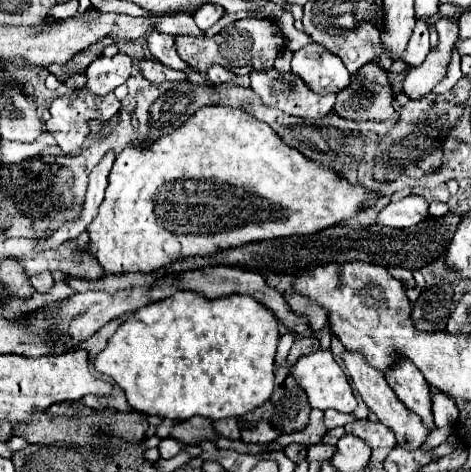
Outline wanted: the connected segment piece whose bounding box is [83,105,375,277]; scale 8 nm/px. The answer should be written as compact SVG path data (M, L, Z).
M213 105L213 107L203 107L199 109L181 129L169 133L169 135L161 135L159 139L155 139L149 149L137 149L137 147L127 147L123 149L115 163L113 169L109 173L109 187L105 191L105 199L99 205L99 213L95 215L95 219L91 221L91 225L87 227L89 233L89 243L83 249L85 253L93 255L97 259L97 263L103 267L103 277L109 275L121 275L121 273L159 273L163 271L169 263L181 259L181 257L195 257L195 255L215 255L217 251L223 249L231 249L231 247L239 247L245 243L253 243L253 241L265 241L265 239L277 239L277 237L289 237L289 235L309 235L309 233L317 233L317 229L327 229L337 225L343 219L355 217L357 213L361 213L363 203L373 201L375 193L363 189L361 185L349 185L345 179L341 179L339 175L335 175L333 171L319 167L315 161L309 161L305 157L301 157L301 153L297 153L295 149L291 149L289 145L285 145L281 141L281 137L265 123L253 119L249 113L235 109L235 107L221 107L221 105Z

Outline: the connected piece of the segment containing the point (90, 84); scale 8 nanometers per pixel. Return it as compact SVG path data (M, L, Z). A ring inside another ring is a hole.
M117 53L115 57L97 57L85 71L85 85L81 87L83 91L89 91L93 95L107 95L111 91L115 91L119 85L123 85L133 73L133 59L125 53Z

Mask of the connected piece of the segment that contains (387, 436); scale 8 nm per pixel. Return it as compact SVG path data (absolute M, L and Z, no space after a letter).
M369 419L355 421L353 425L345 425L345 433L363 439L371 449L375 449L375 447L389 447L389 449L393 449L397 445L393 433L389 433L389 429L385 429L385 425L373 423Z

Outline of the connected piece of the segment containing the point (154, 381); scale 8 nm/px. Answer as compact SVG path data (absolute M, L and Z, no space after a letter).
M177 293L169 301L145 305L119 325L105 349L93 359L93 367L109 375L123 391L131 409L143 415L157 415L185 421L195 415L209 419L241 417L261 407L275 387L275 349L279 341L279 321L273 311L257 305L253 297L219 297L217 301L197 301L193 293Z

